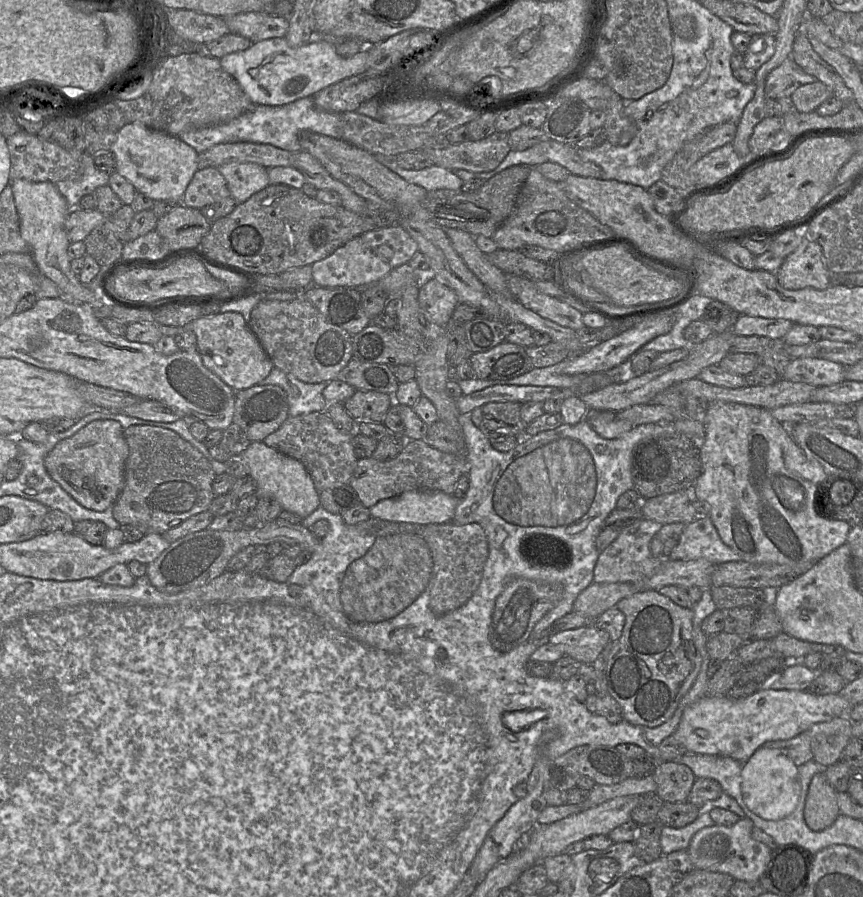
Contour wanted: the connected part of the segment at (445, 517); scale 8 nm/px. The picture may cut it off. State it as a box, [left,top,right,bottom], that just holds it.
[369,491,458,524]

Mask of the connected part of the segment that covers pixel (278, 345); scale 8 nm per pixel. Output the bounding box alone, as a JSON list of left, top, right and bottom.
[248,298,352,383]

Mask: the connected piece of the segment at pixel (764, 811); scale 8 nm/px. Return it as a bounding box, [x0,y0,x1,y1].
[741,747,801,820]

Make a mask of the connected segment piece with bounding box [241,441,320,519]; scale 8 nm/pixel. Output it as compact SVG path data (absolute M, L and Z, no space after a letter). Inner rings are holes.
M263 441L251 442L242 452L241 461L249 468L249 475L256 483L256 495L272 497L278 501L282 510L293 512L301 519L310 515L320 506L319 493L304 465L278 450L269 447Z

